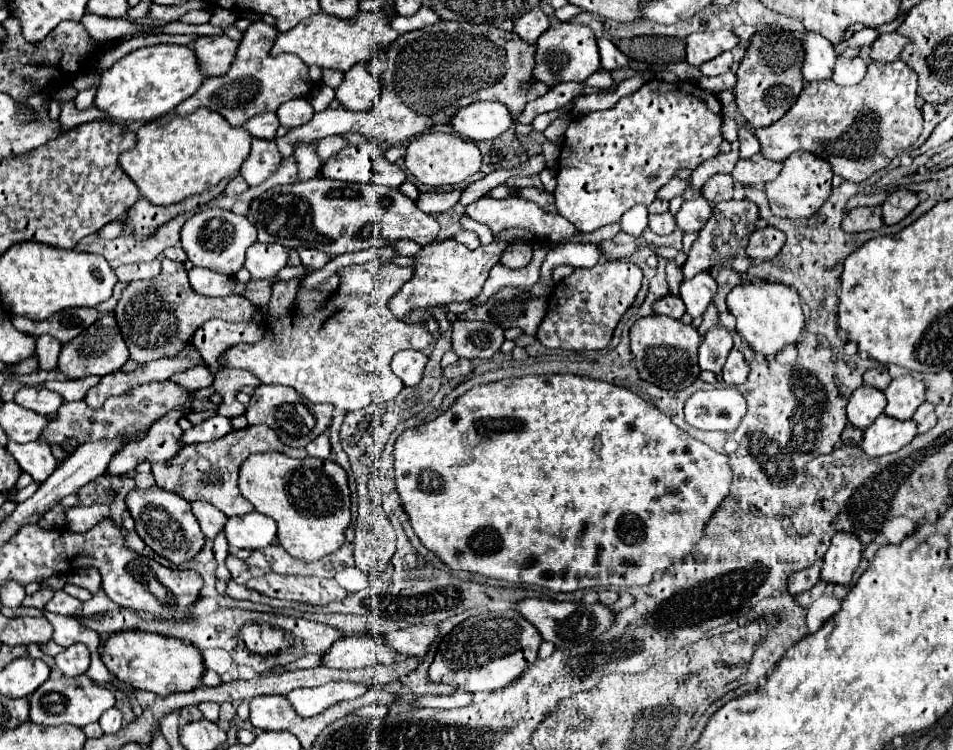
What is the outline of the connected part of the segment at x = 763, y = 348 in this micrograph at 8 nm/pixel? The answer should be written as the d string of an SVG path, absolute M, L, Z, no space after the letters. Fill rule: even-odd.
M750 283L750 285L738 285L728 293L728 309L736 317L736 333L742 337L742 341L756 353L762 353L764 357L778 355L788 345L798 345L798 339L804 337L806 327L806 313L802 309L800 297L792 287L778 285L778 283Z

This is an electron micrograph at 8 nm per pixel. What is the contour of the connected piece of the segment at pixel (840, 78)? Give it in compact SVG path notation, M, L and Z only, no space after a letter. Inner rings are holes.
M838 57L834 73L832 73L832 81L836 85L856 85L862 81L862 75L866 75L866 61L864 59Z

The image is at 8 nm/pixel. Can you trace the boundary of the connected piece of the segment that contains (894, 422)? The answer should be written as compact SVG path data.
M888 415L878 417L866 431L862 439L862 449L870 457L882 457L900 451L918 435L918 423L914 419L894 419Z

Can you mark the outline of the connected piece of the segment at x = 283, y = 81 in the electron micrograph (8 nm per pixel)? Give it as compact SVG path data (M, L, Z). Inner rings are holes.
M258 21L248 27L244 33L244 39L238 47L238 55L230 67L230 71L222 77L206 77L198 93L194 93L190 99L180 103L174 113L178 117L186 117L194 113L200 107L206 107L210 111L220 113L232 127L242 127L248 119L252 119L258 113L276 111L282 103L308 97L310 93L310 79L308 79L308 67L292 53L284 53L278 57L270 55L270 49L276 41L276 27Z

